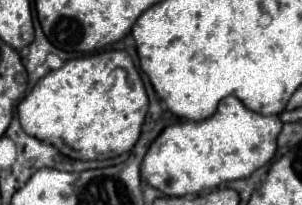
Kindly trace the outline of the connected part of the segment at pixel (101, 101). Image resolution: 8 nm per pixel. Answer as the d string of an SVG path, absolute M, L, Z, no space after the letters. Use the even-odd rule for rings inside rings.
M102 51L70 59L64 63L64 67L46 73L34 85L34 89L18 103L18 119L28 135L52 143L60 153L70 159L108 159L132 151L140 137L148 104L144 83L130 55L126 51Z

